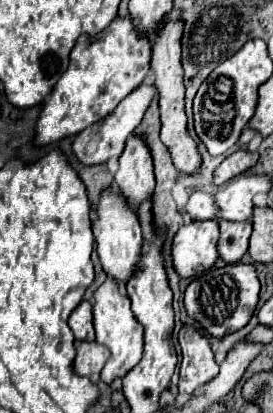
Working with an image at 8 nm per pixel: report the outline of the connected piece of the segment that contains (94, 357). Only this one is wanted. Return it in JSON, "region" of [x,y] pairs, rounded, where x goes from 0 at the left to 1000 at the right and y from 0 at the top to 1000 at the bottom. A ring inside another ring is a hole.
{"region":[[[278,826],[278,869],[271,869],[271,898],[300,913],[322,913],[337,927],[366,923],[366,898],[403,864],[403,850],[381,835],[359,835],[352,826]]]}

